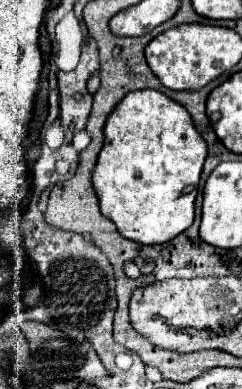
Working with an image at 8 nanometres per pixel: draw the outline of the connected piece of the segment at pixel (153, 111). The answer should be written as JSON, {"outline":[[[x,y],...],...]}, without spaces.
{"outline":[[[154,89],[128,93],[108,115],[104,125],[104,145],[92,171],[92,187],[100,201],[100,211],[108,217],[118,233],[142,245],[168,243],[194,221],[194,199],[206,159],[206,141],[194,129],[192,119],[180,103]]]}

